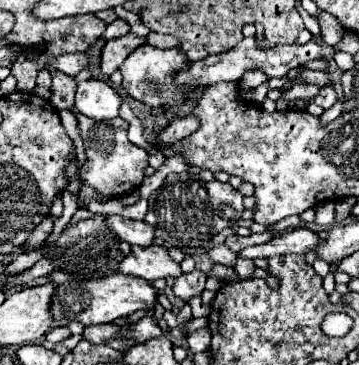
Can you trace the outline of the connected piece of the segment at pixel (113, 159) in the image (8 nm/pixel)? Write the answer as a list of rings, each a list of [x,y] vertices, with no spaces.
[[[78,115],[78,123],[86,147],[86,163],[80,171],[82,183],[98,189],[104,199],[122,197],[126,193],[136,191],[144,179],[148,151],[128,141],[128,121],[122,117],[114,117],[110,121],[94,121],[90,117]]]

